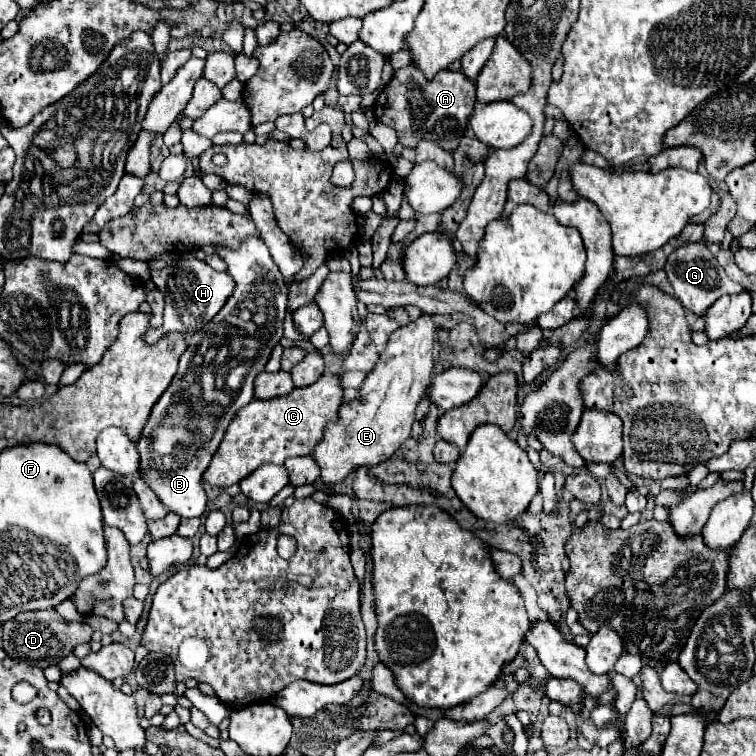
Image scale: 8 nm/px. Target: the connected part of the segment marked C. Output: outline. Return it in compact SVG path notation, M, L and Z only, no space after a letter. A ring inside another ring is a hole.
M323 374L315 384L295 388L287 396L253 400L249 406L241 408L229 424L229 430L225 432L225 438L221 440L221 446L203 478L211 486L225 488L241 482L263 464L281 466L291 456L311 454L313 446L323 438L325 424L337 422L339 418L339 408L343 404L343 388L339 380L341 378L337 374Z

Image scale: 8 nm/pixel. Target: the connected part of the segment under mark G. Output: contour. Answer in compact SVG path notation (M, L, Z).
M689 242L681 248L677 248L665 262L665 272L667 278L675 290L677 300L683 304L685 310L703 316L705 310L721 296L725 294L741 294L745 292L745 286L729 280L729 276L725 274L725 270L719 266L717 258L711 254L711 250L707 248L705 242Z

